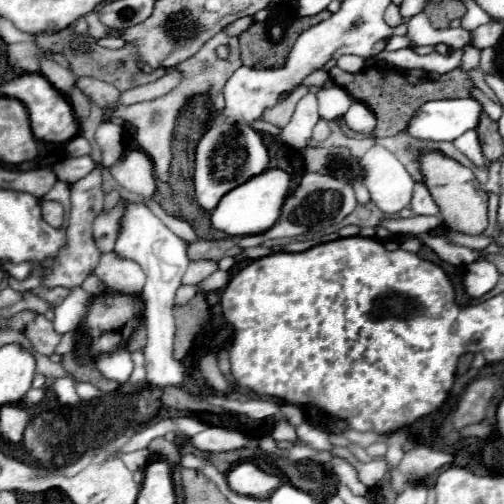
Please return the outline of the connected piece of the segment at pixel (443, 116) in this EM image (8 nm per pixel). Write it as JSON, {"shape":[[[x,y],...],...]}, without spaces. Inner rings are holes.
{"shape":[[[443,99],[425,103],[411,119],[407,131],[421,141],[455,141],[469,129],[477,129],[483,105],[473,99]]]}

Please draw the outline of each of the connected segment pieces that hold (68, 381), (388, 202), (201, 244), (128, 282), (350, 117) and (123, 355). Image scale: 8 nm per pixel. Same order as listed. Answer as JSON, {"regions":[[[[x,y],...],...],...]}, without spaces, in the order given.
{"regions":[[[[57,377],[57,379],[53,379],[49,389],[57,395],[57,399],[61,403],[69,403],[69,405],[79,405],[81,403],[79,395],[75,393],[75,381],[71,377]]],[[[373,147],[365,153],[361,165],[365,169],[363,183],[383,213],[395,215],[411,205],[415,179],[393,153],[383,147]]],[[[217,239],[217,241],[197,241],[197,243],[191,243],[189,245],[189,259],[223,259],[223,257],[229,257],[229,255],[239,255],[243,253],[243,249],[231,239]]],[[[103,253],[99,259],[99,267],[95,267],[93,275],[97,275],[109,291],[121,291],[121,293],[137,293],[143,291],[145,275],[139,263],[131,259],[123,259],[119,255]]],[[[355,101],[349,111],[345,113],[345,123],[353,129],[353,131],[361,131],[361,133],[369,133],[375,127],[375,115],[369,111],[369,107],[365,107],[363,103]]],[[[121,347],[121,349],[117,349],[115,353],[109,353],[109,355],[99,355],[95,365],[103,373],[103,377],[117,381],[119,385],[127,383],[131,373],[133,373],[131,353],[125,347]]]]}

